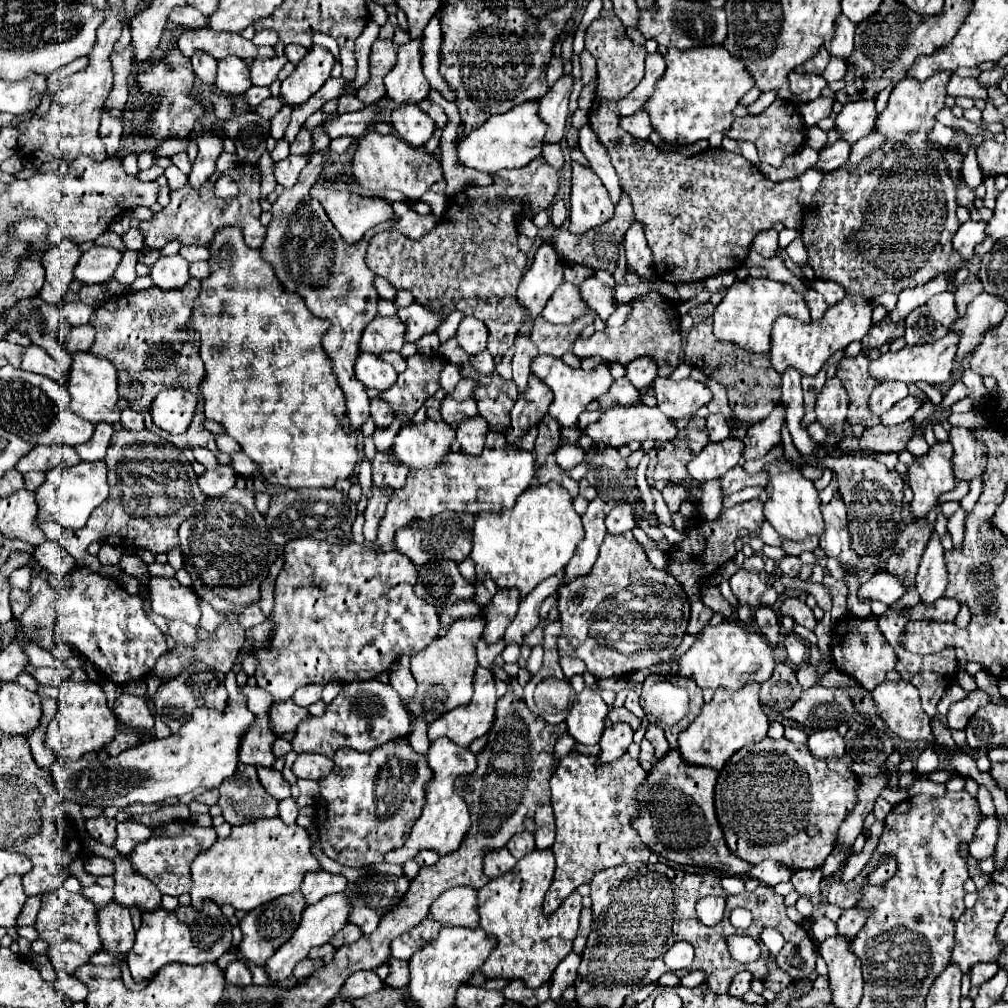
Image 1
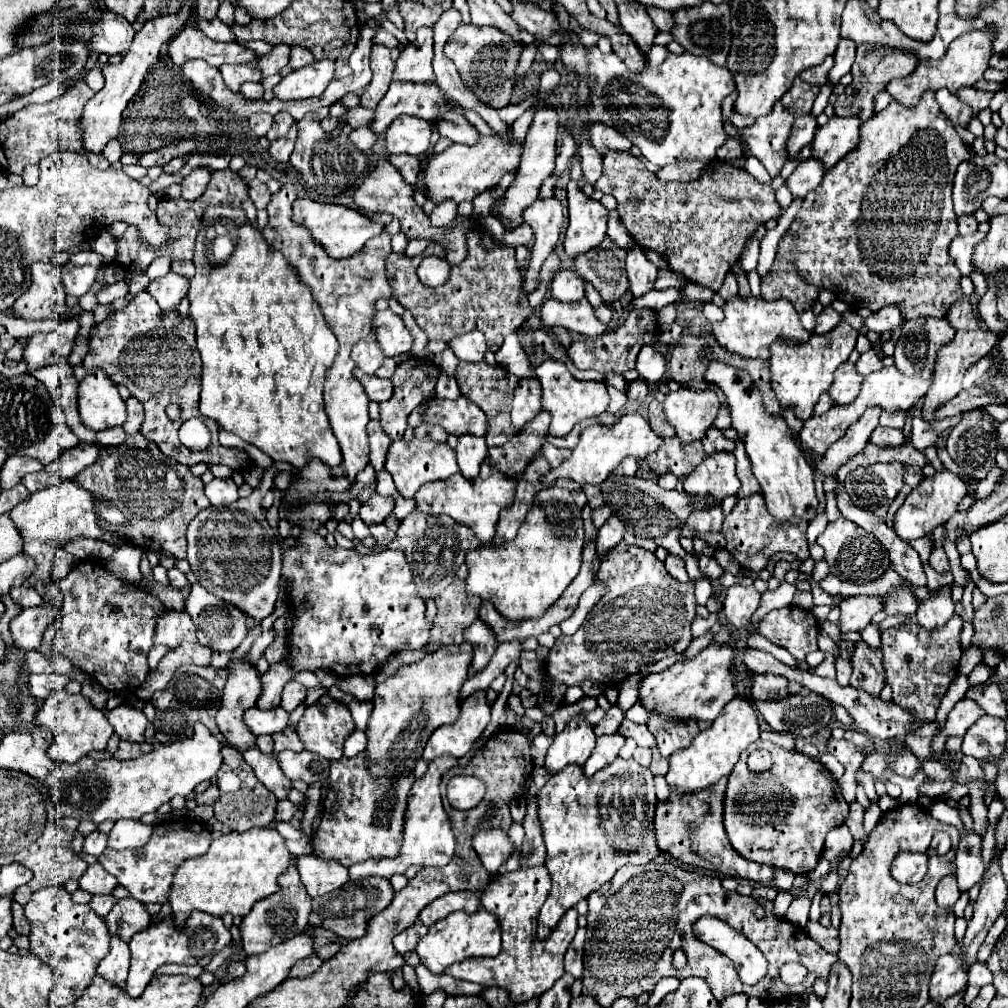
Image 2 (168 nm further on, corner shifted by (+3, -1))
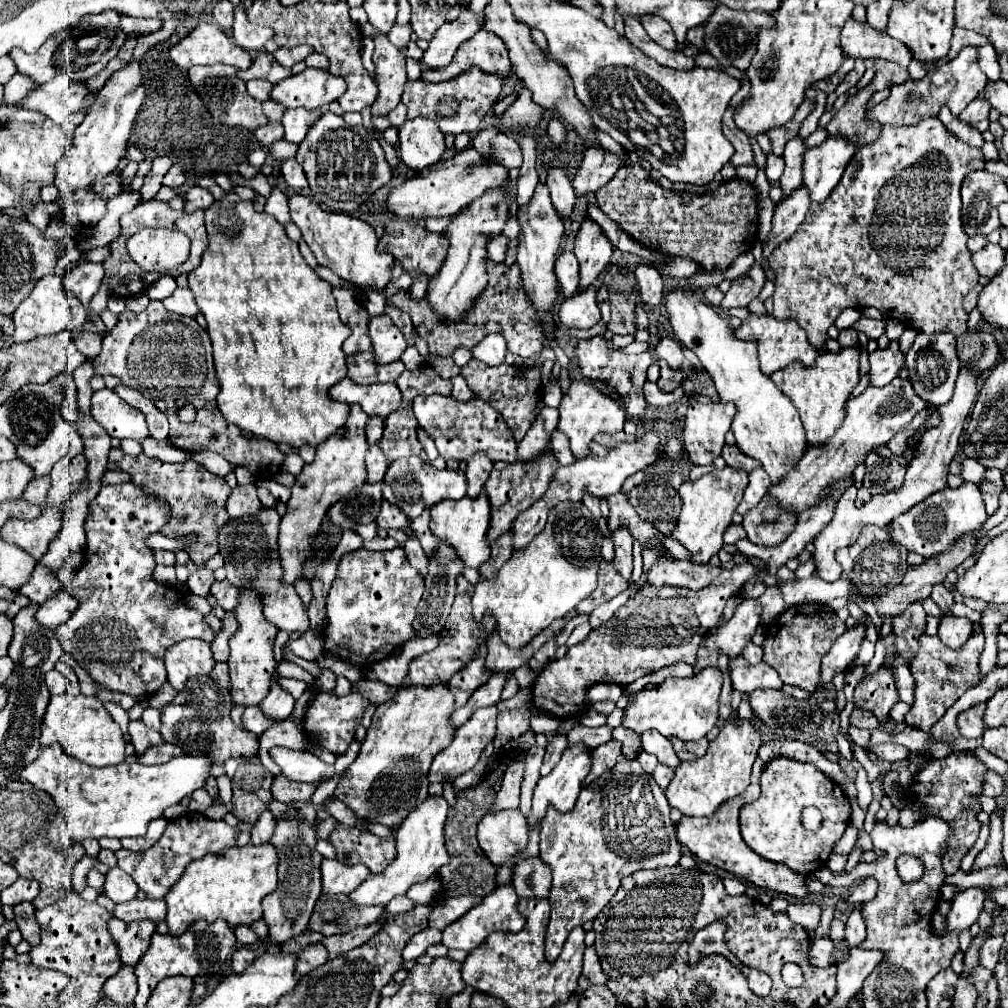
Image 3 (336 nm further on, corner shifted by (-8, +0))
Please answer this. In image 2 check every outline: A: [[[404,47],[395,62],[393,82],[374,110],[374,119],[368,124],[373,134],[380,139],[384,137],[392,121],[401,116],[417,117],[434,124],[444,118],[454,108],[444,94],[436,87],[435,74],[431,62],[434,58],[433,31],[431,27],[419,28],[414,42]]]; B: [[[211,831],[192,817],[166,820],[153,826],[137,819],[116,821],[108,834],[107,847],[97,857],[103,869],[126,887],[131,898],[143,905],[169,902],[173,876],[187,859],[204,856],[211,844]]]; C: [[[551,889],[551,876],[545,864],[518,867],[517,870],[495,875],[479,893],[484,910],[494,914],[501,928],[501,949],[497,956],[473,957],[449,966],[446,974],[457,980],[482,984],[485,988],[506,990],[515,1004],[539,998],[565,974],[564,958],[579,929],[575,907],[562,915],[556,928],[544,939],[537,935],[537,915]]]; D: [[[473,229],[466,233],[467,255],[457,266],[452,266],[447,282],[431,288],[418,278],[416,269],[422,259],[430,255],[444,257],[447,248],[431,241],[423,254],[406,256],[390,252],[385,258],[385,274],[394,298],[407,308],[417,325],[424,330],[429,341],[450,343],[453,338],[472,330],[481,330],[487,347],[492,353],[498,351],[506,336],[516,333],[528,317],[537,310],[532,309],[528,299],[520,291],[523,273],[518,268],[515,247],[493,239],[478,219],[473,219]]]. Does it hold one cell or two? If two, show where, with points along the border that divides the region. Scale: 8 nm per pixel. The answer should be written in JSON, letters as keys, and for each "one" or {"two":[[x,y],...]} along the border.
{"A":{"two":[[393,81],[414,82],[434,83]]},"B":{"two":[[153,827],[151,835],[140,848],[114,849],[109,846],[107,847]]},"C":"one","D":"one"}

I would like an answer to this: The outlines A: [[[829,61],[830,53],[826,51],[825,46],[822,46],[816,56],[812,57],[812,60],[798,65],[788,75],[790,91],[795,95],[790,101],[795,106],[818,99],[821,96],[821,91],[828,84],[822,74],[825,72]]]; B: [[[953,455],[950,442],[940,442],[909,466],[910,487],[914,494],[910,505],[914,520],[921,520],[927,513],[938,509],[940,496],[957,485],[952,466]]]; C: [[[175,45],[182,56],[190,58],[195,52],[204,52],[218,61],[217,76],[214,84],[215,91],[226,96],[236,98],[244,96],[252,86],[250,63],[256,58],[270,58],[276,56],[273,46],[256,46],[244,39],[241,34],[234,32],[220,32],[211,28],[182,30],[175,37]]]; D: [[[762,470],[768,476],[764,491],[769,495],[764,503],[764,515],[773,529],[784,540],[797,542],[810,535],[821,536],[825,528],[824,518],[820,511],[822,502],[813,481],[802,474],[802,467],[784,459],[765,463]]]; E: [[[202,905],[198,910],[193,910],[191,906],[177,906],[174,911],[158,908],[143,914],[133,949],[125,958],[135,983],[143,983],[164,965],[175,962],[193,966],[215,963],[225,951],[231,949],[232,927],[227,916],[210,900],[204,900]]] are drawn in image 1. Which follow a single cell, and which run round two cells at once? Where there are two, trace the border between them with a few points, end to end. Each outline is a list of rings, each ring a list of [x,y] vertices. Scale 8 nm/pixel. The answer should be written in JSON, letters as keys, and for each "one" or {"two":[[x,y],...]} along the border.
{"A":{"two":[[794,69],[798,73],[821,74]]},"B":"one","C":{"two":[[218,61],[229,54],[233,54],[249,63]]},"D":"one","E":"one"}

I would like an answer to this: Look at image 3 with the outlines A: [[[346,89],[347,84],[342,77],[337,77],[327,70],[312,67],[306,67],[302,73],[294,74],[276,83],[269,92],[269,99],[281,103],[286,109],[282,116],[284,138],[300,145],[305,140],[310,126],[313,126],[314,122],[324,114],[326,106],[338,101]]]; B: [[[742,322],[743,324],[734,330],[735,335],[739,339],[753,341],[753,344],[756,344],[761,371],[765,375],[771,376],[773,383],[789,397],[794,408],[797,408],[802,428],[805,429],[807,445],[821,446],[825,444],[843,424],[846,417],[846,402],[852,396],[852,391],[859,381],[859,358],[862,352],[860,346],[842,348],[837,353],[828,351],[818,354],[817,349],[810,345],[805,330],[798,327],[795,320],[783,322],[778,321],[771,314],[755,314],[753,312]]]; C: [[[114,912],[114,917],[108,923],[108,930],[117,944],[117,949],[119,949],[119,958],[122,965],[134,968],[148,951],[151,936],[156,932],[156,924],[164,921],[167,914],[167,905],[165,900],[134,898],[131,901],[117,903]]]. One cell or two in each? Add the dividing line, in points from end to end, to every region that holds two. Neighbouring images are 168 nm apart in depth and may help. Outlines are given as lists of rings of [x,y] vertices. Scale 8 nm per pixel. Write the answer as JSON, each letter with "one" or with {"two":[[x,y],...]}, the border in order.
{"A":{"two":[[324,109],[316,108],[309,110],[298,107],[286,110]]},"B":{"two":[[818,354],[809,366],[800,361],[793,361],[784,368],[776,370],[769,375]]},"C":{"two":[[114,916],[125,921],[147,919],[156,923]]}}

